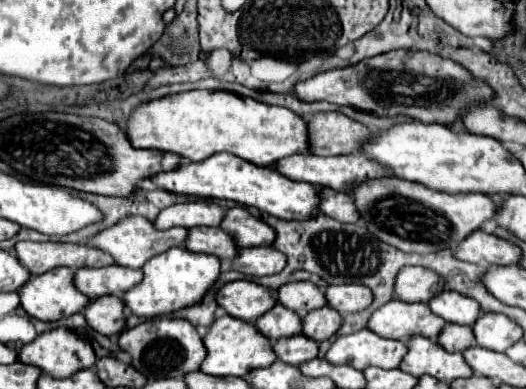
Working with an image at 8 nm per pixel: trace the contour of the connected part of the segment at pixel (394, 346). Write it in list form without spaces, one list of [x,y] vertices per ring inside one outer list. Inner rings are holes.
[[[362,329],[352,335],[340,335],[332,343],[326,359],[334,365],[348,363],[360,371],[364,371],[370,365],[382,369],[396,369],[406,353],[406,343],[384,339],[370,329]]]

